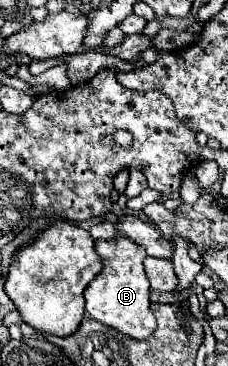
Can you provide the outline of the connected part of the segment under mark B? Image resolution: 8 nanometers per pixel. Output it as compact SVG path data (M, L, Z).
M120 234L110 242L96 242L96 252L102 258L104 268L84 290L86 314L134 340L148 338L154 332L154 314L150 310L148 300L150 284L142 266L146 252L142 250L142 246L134 244L130 238Z

